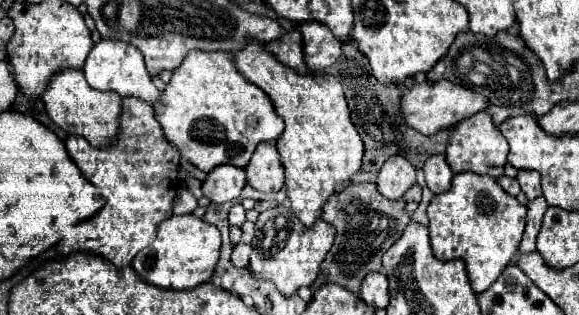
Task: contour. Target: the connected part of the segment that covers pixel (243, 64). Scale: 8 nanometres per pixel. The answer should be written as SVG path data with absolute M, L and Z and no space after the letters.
M248 40L246 42L246 46L242 48L242 50L236 50L234 54L232 54L232 58L234 58L234 66L236 66L236 70L248 80L248 82L252 82L252 84L256 84L258 88L262 88L268 96L270 96L270 100L272 100L272 104L274 104L274 108L276 108L276 112L278 112L278 116L282 116L284 118L284 122L286 122L286 128L284 128L284 132L280 134L280 138L278 138L278 142L276 142L276 146L278 146L278 154L280 154L280 162L282 162L282 166L284 166L284 170L286 170L286 196L290 198L290 202L292 202L292 212L304 222L304 224L308 224L308 226L312 226L314 224L314 220L316 218L320 218L320 214L322 214L322 206L324 206L324 202L336 192L336 186L338 184L342 184L342 182L348 182L350 178L352 178L352 174L356 174L358 170L360 170L360 166L362 166L362 154L364 154L364 144L362 144L362 140L360 140L360 136L358 136L358 132L356 132L356 128L354 128L354 124L352 124L352 120L350 120L350 110L348 110L348 104L346 104L346 98L344 98L344 92L342 92L342 86L340 86L340 82L334 78L334 76L330 76L330 74L308 74L308 76L300 76L300 74L296 74L296 72L292 72L292 68L288 68L288 66L284 66L284 64L280 64L274 56L272 56L272 52L268 52L266 48L264 48L264 44L262 42L258 42L258 40Z

